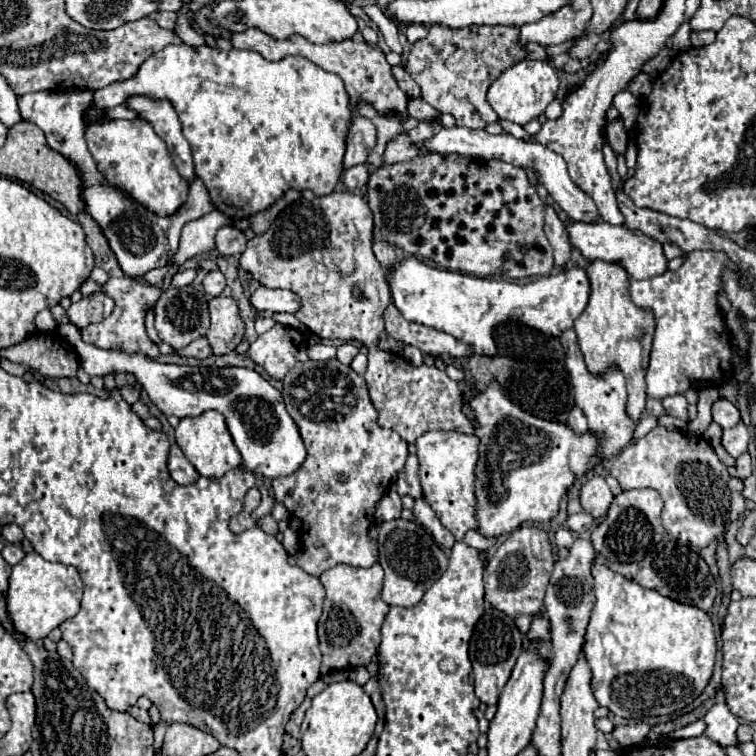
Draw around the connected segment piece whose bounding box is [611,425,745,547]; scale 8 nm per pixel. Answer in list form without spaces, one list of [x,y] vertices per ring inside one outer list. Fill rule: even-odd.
[[[657,425],[639,441],[627,445],[615,457],[613,467],[611,467],[611,475],[619,481],[623,491],[645,489],[645,487],[657,489],[659,495],[665,501],[665,507],[663,507],[663,513],[661,513],[665,531],[669,535],[673,535],[675,539],[689,541],[697,547],[707,547],[711,541],[719,539],[725,533],[727,525],[731,521],[735,521],[745,511],[745,499],[741,495],[743,483],[737,477],[731,477],[727,473],[727,467],[719,461],[713,447],[703,437],[695,437],[695,435],[681,433],[681,431],[669,431],[663,425]]]

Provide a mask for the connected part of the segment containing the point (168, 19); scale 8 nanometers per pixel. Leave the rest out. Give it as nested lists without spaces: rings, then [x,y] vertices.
[[[157,13],[157,17],[155,17],[155,21],[163,27],[163,29],[167,29],[167,31],[175,31],[175,27],[177,27],[177,13]]]

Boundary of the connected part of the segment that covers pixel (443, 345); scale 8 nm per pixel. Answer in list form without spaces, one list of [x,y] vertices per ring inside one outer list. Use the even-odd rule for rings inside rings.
[[[389,305],[389,309],[385,311],[385,329],[393,339],[405,345],[413,345],[429,355],[440,356],[447,353],[453,357],[465,357],[465,359],[473,355],[471,345],[457,341],[455,337],[443,331],[437,331],[433,327],[407,321],[395,305]]]

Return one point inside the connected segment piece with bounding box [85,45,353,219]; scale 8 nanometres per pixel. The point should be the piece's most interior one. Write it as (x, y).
(257, 129)

